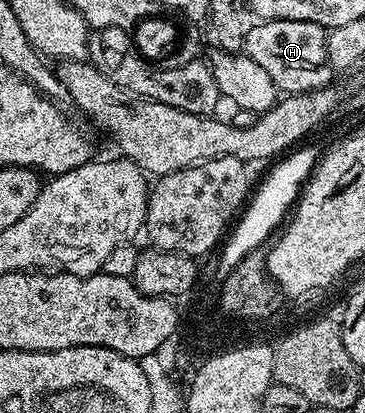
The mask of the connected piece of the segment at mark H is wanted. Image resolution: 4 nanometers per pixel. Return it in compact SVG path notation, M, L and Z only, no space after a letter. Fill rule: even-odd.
M263 20L255 25L259 26L252 25L248 29L243 50L269 72L280 92L304 94L332 85L333 71L325 52L327 30L324 27L305 20Z

